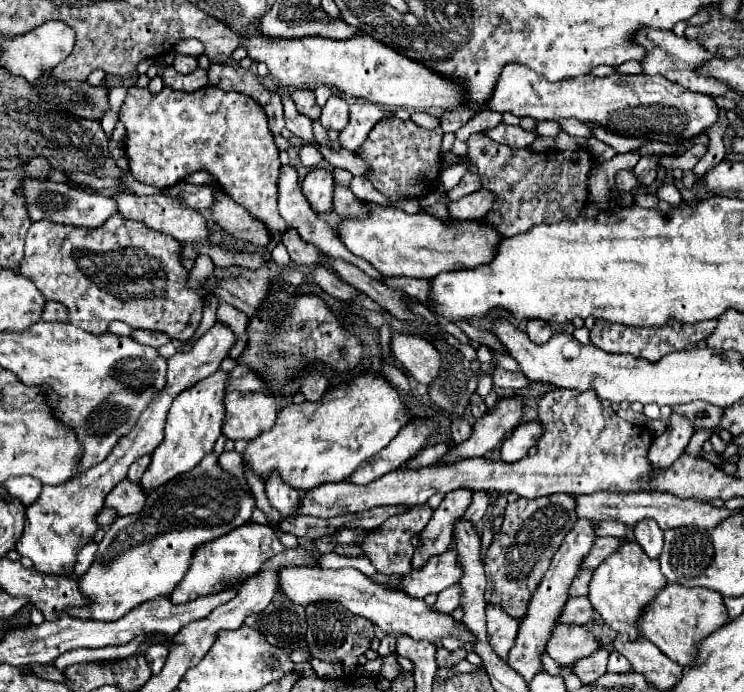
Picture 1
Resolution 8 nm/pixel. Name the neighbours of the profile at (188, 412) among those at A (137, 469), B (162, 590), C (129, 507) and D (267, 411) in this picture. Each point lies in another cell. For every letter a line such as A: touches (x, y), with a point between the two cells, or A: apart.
A: touches (146, 468)
B: touches (179, 474)
C: touches (141, 488)
D: touches (224, 413)

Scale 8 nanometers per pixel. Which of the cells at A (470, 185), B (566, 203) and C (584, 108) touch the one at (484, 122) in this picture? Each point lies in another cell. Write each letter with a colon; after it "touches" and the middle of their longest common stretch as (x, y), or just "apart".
A: apart
B: touches (474, 133)
C: touches (494, 110)

